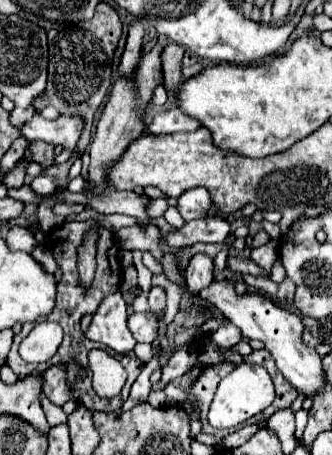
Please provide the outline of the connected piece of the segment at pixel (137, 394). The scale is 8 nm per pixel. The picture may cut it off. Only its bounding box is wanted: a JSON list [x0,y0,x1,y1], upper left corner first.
[122,354,161,411]

